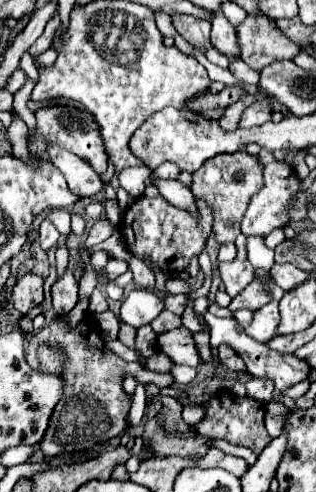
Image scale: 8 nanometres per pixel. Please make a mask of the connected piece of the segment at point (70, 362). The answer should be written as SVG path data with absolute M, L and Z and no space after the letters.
M87 315L85 319L87 321L83 321L77 329L71 331L65 329L61 323L53 321L51 325L43 327L37 335L29 339L29 347L26 349L26 360L35 369L39 367L39 357L37 357L39 345L57 345L59 351L65 355L63 373L61 373L61 377L65 377L63 395L49 419L49 427L43 435L43 441L39 443L45 457L91 449L99 443L117 437L121 431L127 429L127 415L133 399L123 391L123 375L125 371L139 373L141 365L127 363L117 355L113 355L99 337L101 329L97 327L95 321L91 321L93 317Z

